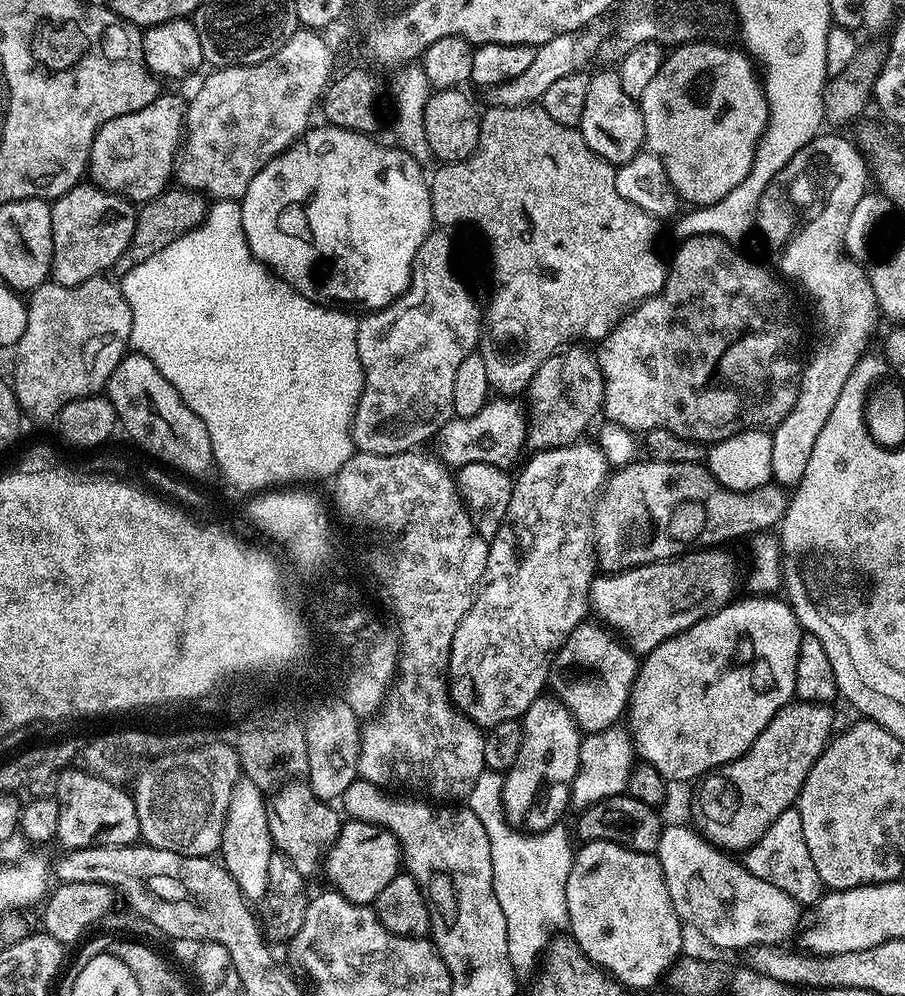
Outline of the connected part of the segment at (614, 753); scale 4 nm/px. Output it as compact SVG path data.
M617 722L606 730L587 733L580 741L578 774L570 785L571 807L583 810L611 796L625 795L628 791L630 774L637 760L636 745L632 742L632 734L623 723Z

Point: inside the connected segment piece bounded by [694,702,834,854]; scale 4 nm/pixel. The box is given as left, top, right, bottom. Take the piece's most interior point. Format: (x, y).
(736, 809)

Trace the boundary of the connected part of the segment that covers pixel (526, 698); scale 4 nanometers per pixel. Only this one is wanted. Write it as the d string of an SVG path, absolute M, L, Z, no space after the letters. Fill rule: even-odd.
M577 442L567 444L561 448L545 448L533 451L523 461L520 473L515 473L510 496L510 506L506 510L504 524L498 530L498 534L488 545L488 565L484 571L482 587L477 591L470 610L462 618L458 630L454 634L452 653L448 659L448 691L453 705L463 715L467 716L477 728L487 730L498 726L498 722L507 720L520 720L524 711L530 706L530 702L537 700L545 691L552 675L552 660L556 651L570 638L570 634L578 625L585 623L590 612L590 593L592 582L598 575L598 563L596 561L596 546L592 543L592 509L596 507L597 499L604 490L605 483L610 475L610 465L604 457L603 450L596 442L584 444Z

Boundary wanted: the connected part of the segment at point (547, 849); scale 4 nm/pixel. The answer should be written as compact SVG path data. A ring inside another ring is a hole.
M487 770L480 773L480 777L474 782L474 786L470 789L466 797L466 807L474 814L478 814L478 822L482 822L482 827L486 829L486 838L490 838L490 862L494 866L494 894L498 898L498 906L502 906L502 914L506 914L506 938L510 946L510 966L517 974L517 977L524 978L537 971L538 965L541 963L542 957L547 953L552 944L555 933L562 928L568 928L568 907L566 906L566 878L572 869L572 858L574 855L574 843L568 837L568 832L564 829L563 823L555 824L552 828L547 828L544 832L533 832L529 834L527 831L521 830L514 826L508 820L507 813L504 812L504 777L499 772L489 772Z

